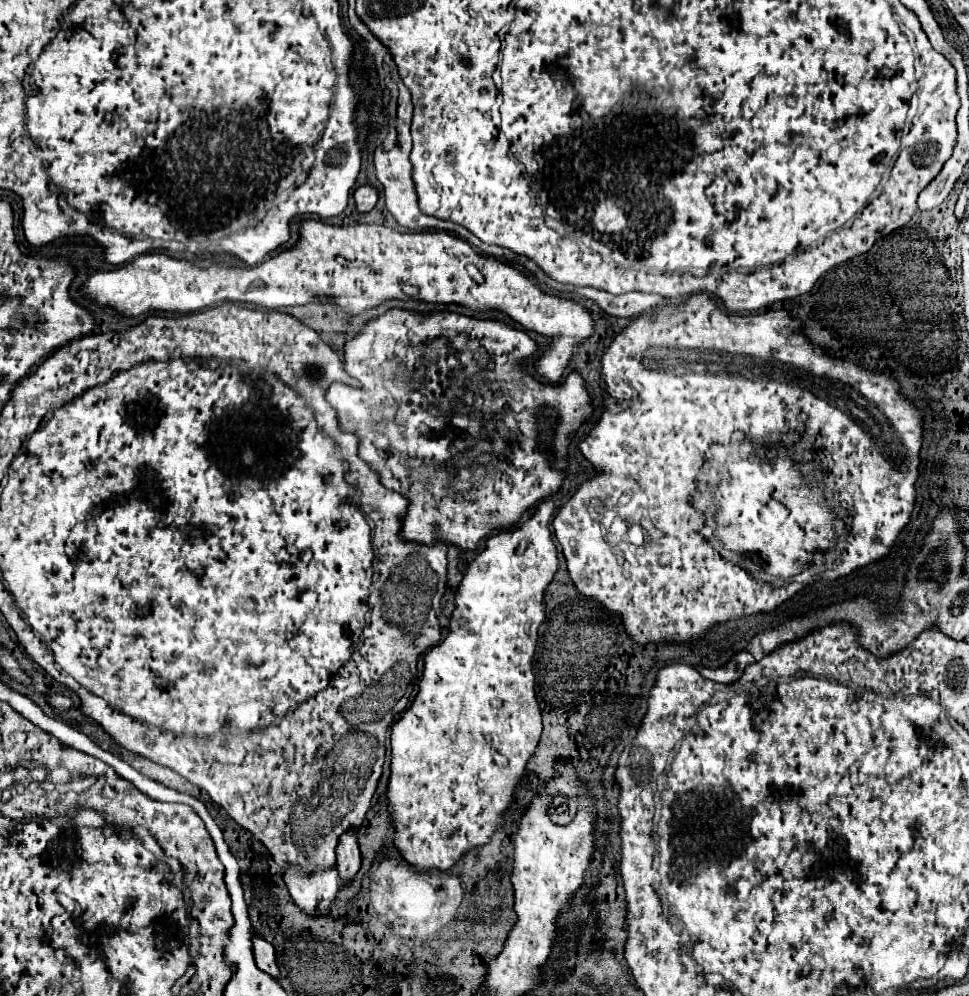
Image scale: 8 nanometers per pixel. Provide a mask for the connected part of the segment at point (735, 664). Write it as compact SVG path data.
M739 652L739 654L731 660L729 666L719 668L719 670L699 668L699 672L701 672L701 676L705 676L705 678L709 678L709 680L715 680L715 682L721 682L721 684L733 684L733 682L737 682L737 680L743 676L745 668L747 668L749 664L753 664L753 662L755 662L755 658L753 658L749 652Z

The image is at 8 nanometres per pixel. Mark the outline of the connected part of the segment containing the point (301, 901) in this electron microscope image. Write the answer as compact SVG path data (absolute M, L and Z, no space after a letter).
M291 868L285 876L285 884L295 906L307 916L327 916L331 910L331 902L339 890L337 868L331 872L321 872L319 876L303 876L297 868Z

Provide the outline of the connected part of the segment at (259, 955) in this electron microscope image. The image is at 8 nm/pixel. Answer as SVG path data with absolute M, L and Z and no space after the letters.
M255 936L253 948L255 948L255 962L257 962L257 968L259 968L261 972L267 972L271 978L279 980L279 968L277 968L277 964L275 964L273 946L271 946L269 942L265 942L263 938Z

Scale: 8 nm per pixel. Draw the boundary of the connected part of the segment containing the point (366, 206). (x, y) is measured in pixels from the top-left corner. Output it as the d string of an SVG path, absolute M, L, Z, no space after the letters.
M369 184L357 188L353 196L355 196L355 204L357 204L357 210L359 210L359 212L371 212L373 206L377 204L377 200L379 200L377 188L373 188L373 186L369 186Z

